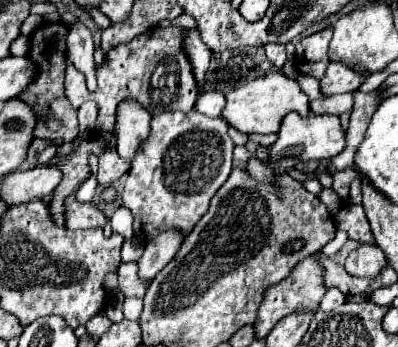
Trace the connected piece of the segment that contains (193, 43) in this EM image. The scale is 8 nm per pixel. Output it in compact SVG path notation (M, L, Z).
M187 30L187 38L185 38L183 46L185 46L185 52L191 60L195 78L199 82L199 90L203 90L203 76L205 76L207 66L209 66L211 50L205 46L205 42L201 42L201 34L197 34L197 30Z

